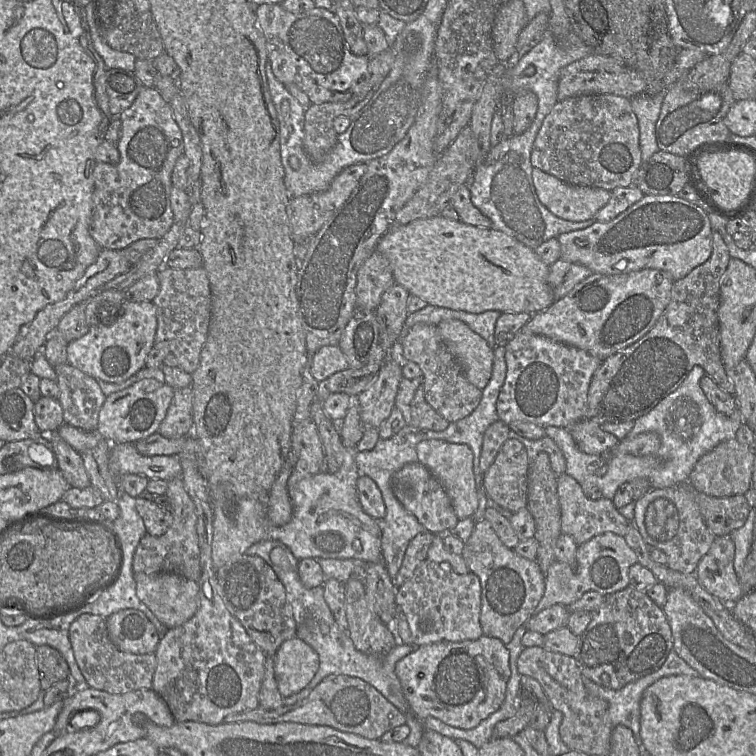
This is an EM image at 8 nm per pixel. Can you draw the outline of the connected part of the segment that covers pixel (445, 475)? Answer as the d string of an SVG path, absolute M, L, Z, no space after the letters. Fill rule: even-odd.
M423 440L416 446L418 463L426 467L442 484L459 520L470 518L477 511L480 494L473 471L473 452L466 444L442 440Z

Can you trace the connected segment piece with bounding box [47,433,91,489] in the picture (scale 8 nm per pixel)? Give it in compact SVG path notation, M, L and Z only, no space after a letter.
M56 433L47 435L50 435L52 448L57 459L57 468L70 487L82 489L91 486L81 454L58 437Z

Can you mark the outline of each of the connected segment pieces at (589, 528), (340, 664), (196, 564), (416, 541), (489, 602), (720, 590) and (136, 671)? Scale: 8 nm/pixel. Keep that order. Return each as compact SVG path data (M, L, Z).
M566 473L558 476L557 494L560 506L561 532L570 535L578 545L606 532L613 532L621 536L627 533L630 521L620 514L611 499L601 497L598 500L591 500L587 498L582 486Z
M263 540L252 545L244 554L262 558L273 569L279 580L284 585L287 601L291 605L293 616L297 624L296 637L299 637L310 645L319 657L319 668L313 679L301 691L284 697L284 705L291 705L306 698L312 689L329 675L348 675L359 677L376 688L390 703L405 714L406 724L410 728L410 733L405 742L410 746L417 747L425 728L422 721L410 710L409 703L404 695L403 688L395 672L397 662L410 654L415 649L415 645L398 642L393 649L384 656L375 656L359 651L355 647L347 629L343 629L337 624L333 613L324 599L323 585L306 588L302 584L297 569L299 560L289 549L287 549L287 555L290 563L292 564L292 568L283 569L274 564L270 558L270 553L275 547L281 547L284 549L286 546L278 540Z
M181 476L167 481L166 495L171 504L172 523L167 532L154 537L146 534L139 542L132 569L134 574L174 573L198 582L201 577L200 548L197 535L197 515L193 500L184 487Z
M423 531L416 535L408 544L405 551L402 564L399 568L398 573L392 582L394 586L399 588L407 580L409 580L416 568L427 558L428 549L436 534L428 531Z
M483 518L475 523L461 555L470 572L480 579L480 623L483 634L498 638L506 645L512 640L516 630L534 615L545 591L545 575L536 560L526 559L505 546L487 519Z
M730 535L718 536L695 571L703 588L728 605L744 594L734 569L734 557L735 544Z
M83 614L69 628L69 639L76 662L86 685L111 694L126 694L139 689L152 689L157 667L155 653L131 654L120 650L110 639L106 619L99 615Z

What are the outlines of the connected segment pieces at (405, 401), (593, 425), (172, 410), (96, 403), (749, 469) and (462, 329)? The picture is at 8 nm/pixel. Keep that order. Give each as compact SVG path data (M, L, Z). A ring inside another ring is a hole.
M423 377L401 379L395 398L395 407L401 411L406 425L432 431L443 431L449 425L449 422L426 401Z
M587 419L576 422L569 431L579 449L587 454L607 454L620 441L615 435L604 431L601 424Z
M191 385L175 389L158 433L166 438L178 438L192 433L193 427L193 390Z
M69 363L54 367L64 423L85 431L96 431L99 412L106 400L97 380Z
M737 439L721 442L697 461L689 483L695 490L713 497L744 495L752 485L754 460L752 447L739 443Z
M444 320L436 329L447 349L461 365L467 380L483 390L492 375L494 348L461 320Z

